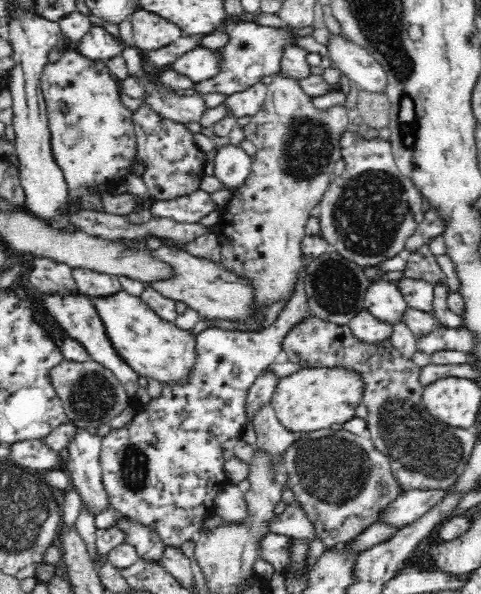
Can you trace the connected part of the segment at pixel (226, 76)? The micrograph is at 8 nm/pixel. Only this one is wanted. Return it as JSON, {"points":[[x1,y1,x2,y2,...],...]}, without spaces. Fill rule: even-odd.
{"points":[[235,22,227,24,223,29,230,36,230,40,223,47,223,71,219,77,211,79,211,81,203,81,197,83,193,87,196,92,205,94,212,92,225,93,227,96,233,93,244,91,247,87,261,82,264,76,275,74,281,66,283,53,287,47,299,45,305,39,313,38,315,27,295,27,291,24,283,25,283,27,269,27,269,25,257,25,255,22]]}

